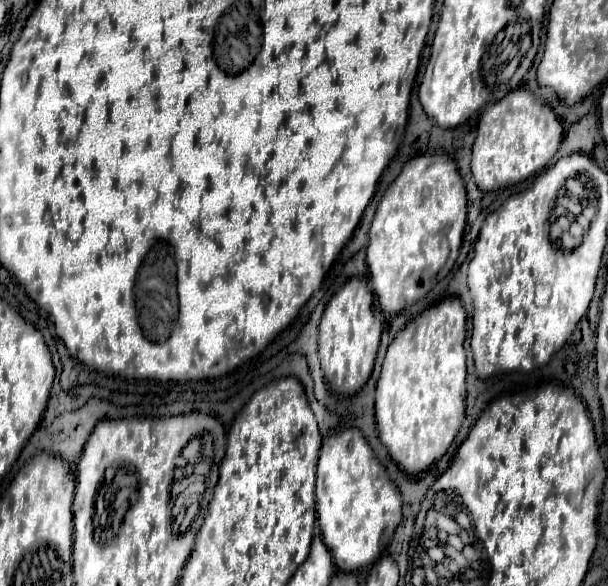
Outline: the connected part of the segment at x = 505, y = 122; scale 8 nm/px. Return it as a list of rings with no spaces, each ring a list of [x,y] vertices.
[[[521,85],[499,99],[499,103],[489,103],[483,109],[473,143],[473,179],[481,191],[493,191],[511,183],[525,181],[539,173],[553,159],[561,141],[561,119],[555,115],[551,105]]]

